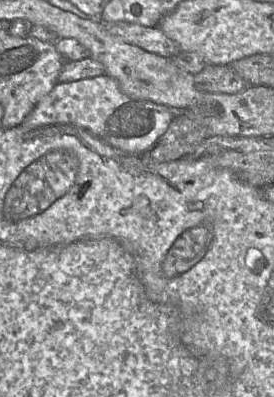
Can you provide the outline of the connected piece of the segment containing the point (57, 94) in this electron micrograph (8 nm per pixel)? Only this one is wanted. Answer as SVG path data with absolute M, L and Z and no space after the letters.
M107 74L68 82L59 82L26 117L25 130L72 124L88 130L109 145L130 154L150 153L173 120L183 110L125 94L118 82Z

